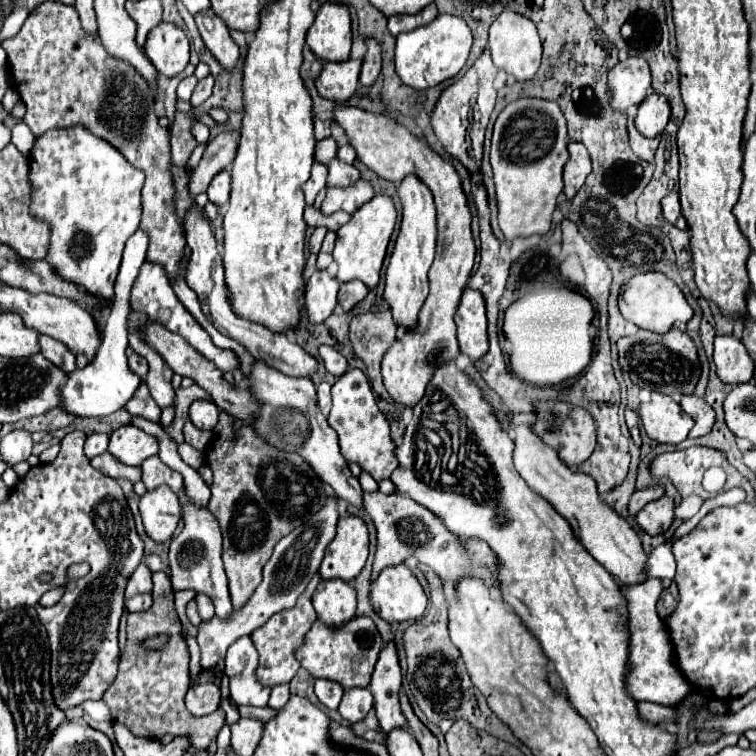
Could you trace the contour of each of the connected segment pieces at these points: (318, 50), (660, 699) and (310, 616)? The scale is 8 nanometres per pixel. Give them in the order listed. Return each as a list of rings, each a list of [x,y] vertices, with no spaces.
[[[325,1],[307,31],[307,45],[321,61],[347,61],[351,53],[349,11],[335,1]]]
[[[649,579],[639,585],[621,585],[621,593],[627,599],[629,611],[629,659],[627,659],[627,693],[637,701],[655,701],[661,705],[671,705],[689,693],[687,681],[675,671],[673,647],[669,641],[669,631],[655,611],[657,599],[661,595],[661,581]]]
[[[315,575],[307,589],[301,593],[301,597],[297,599],[295,607],[291,609],[283,609],[279,613],[275,613],[263,627],[255,629],[251,633],[251,639],[259,651],[259,667],[257,667],[257,681],[267,685],[267,687],[275,687],[281,683],[289,683],[293,679],[293,675],[297,673],[297,669],[301,667],[299,661],[295,659],[295,651],[305,643],[305,635],[311,629],[311,625],[317,621],[317,613],[311,605],[311,595],[315,591],[315,587],[319,585],[321,577]]]

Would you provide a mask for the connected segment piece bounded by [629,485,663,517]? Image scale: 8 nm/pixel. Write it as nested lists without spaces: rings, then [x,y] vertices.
[[[659,485],[657,487],[647,487],[643,491],[635,491],[631,501],[629,501],[629,515],[635,517],[647,503],[651,503],[651,501],[655,501],[659,497],[663,497],[663,489]]]

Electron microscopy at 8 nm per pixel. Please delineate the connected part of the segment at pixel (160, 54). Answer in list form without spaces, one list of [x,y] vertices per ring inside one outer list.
[[[161,21],[149,31],[145,53],[161,75],[175,77],[189,63],[189,39],[173,23]]]

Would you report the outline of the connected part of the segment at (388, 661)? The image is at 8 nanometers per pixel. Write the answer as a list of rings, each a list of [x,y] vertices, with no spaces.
[[[387,641],[381,655],[379,655],[379,661],[375,665],[375,673],[369,683],[369,691],[375,697],[379,725],[387,733],[391,733],[393,729],[407,727],[407,719],[401,713],[399,703],[401,682],[401,667],[395,641]]]

